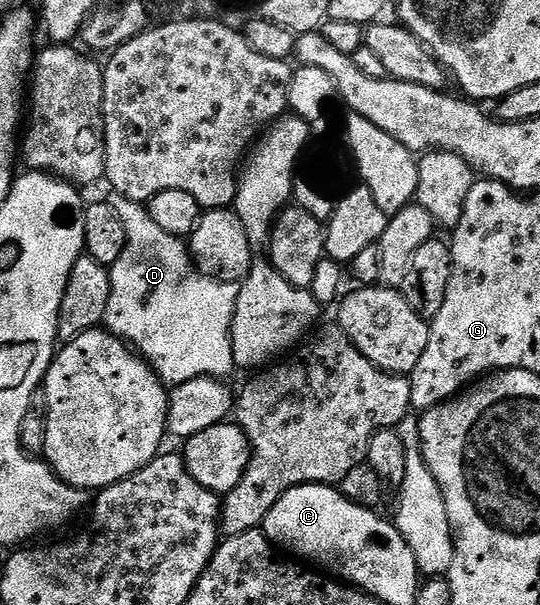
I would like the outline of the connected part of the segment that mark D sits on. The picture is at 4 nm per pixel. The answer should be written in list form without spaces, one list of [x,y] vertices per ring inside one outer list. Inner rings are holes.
[[[114,194],[109,197],[108,203],[114,207],[116,214],[120,214],[120,222],[124,222],[126,249],[115,264],[109,265],[112,294],[108,298],[104,321],[106,331],[119,336],[141,354],[167,386],[192,382],[201,376],[226,378],[229,372],[235,371],[230,327],[239,285],[204,275],[191,260],[187,245],[179,237],[160,230],[139,201]]]

